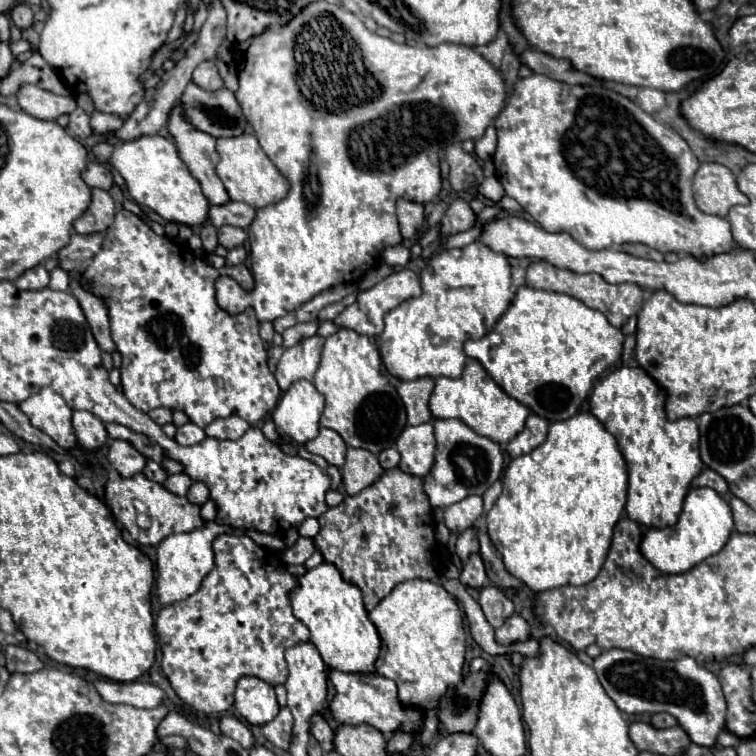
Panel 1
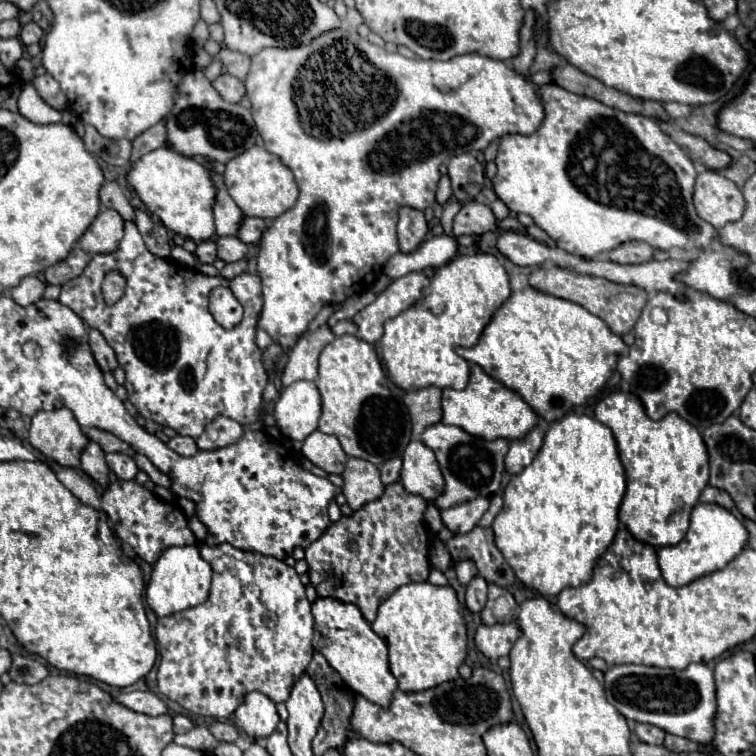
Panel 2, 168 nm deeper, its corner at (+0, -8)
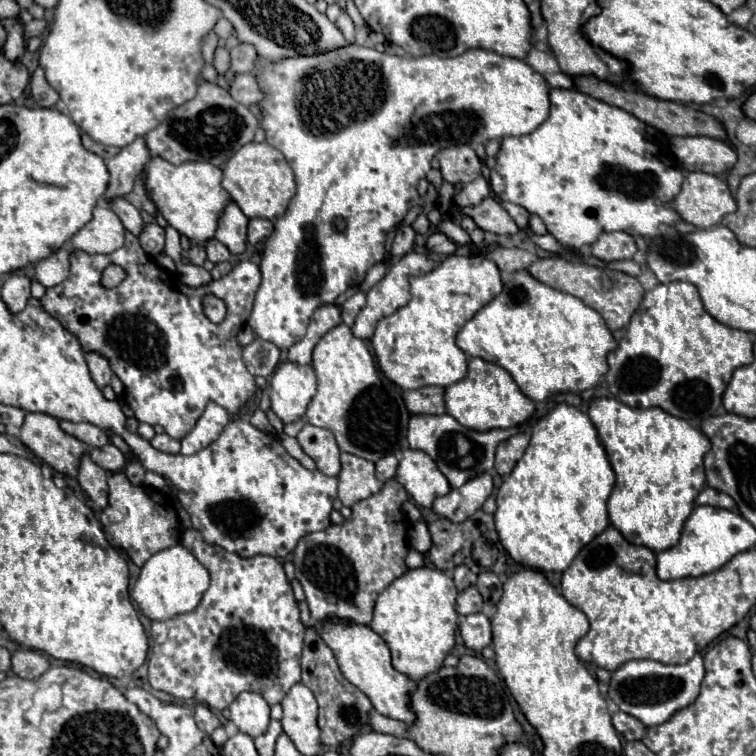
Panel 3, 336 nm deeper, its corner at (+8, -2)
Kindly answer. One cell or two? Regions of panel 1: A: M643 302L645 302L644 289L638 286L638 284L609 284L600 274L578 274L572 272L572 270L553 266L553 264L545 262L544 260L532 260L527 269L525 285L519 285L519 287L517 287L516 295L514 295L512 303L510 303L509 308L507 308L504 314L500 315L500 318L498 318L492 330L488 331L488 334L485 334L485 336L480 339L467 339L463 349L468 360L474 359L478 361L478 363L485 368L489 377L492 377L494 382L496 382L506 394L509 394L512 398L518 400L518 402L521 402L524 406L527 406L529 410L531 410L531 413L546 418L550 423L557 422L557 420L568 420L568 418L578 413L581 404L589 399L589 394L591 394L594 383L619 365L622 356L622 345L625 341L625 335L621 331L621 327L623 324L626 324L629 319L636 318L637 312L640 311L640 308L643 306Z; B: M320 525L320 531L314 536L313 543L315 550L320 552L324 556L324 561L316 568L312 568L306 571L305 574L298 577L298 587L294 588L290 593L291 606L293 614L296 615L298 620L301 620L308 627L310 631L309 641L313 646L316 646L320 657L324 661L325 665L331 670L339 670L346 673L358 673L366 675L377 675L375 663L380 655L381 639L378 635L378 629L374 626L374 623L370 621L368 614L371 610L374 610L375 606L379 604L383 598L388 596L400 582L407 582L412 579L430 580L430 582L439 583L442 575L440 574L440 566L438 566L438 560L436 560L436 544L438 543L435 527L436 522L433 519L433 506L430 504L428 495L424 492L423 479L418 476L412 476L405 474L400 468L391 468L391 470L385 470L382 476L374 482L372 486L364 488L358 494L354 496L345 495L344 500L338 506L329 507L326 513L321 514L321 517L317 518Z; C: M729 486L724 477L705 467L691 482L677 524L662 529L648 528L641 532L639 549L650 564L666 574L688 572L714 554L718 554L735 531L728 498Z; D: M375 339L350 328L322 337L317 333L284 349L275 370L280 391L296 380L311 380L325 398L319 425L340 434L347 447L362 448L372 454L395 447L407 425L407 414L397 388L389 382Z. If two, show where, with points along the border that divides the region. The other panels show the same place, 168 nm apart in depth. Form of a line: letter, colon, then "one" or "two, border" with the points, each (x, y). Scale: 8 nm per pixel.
A: two, border (525, 285), (567, 293), (577, 297), (588, 306), (597, 309), (613, 325), (620, 329)
B: two, border (323, 562), (331, 563), (343, 579), (359, 589), (362, 594), (363, 606), (368, 612)
C: two, border (691, 487), (711, 487), (725, 497)
D: two, border (325, 337), (320, 351), (320, 361), (311, 381)

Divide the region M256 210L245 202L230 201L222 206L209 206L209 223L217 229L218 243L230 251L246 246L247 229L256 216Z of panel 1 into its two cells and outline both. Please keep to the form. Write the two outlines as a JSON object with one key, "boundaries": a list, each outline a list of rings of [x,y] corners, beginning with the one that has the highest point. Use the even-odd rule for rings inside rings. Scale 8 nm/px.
{"boundaries":[[[[230,201],[222,206],[209,206],[209,223],[216,229],[225,225],[247,230],[256,216],[256,210],[245,202]]],[[[225,225],[217,229],[218,243],[230,251],[236,249],[237,246],[246,246],[248,239],[248,231],[237,226]]]]}

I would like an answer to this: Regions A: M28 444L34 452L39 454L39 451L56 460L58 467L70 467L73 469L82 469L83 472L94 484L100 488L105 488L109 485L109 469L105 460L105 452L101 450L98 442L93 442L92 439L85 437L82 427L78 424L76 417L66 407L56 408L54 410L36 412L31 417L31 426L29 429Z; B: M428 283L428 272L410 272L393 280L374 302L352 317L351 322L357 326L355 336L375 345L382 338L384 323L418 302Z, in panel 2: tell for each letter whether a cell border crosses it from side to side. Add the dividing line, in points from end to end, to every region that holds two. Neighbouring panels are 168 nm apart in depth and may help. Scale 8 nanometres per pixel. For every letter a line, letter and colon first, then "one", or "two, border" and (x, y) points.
A: two, border (89, 439), (80, 455), (80, 467)
B: one

